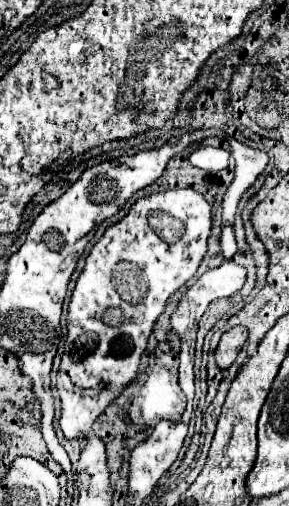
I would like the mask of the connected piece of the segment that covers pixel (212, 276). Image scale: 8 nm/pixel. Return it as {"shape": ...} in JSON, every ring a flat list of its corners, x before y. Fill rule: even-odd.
{"shape":[[224,260,222,266,204,272,196,280,196,284,190,286,184,292,184,296,180,298,176,310,170,316,170,328,180,338,180,376,194,376,192,366,194,366,194,348,196,348,196,328,198,328,198,320,204,314,204,310,208,308,208,304,212,300,232,296,234,292,238,292,244,286,244,282,246,282,246,270,242,266,238,266,238,264,234,264,232,260]]}

